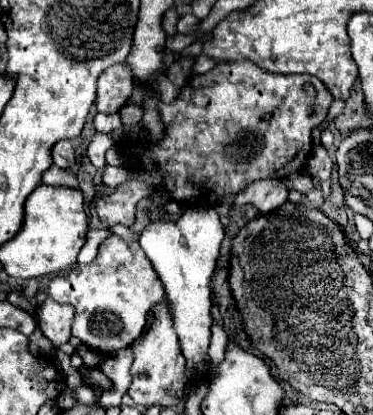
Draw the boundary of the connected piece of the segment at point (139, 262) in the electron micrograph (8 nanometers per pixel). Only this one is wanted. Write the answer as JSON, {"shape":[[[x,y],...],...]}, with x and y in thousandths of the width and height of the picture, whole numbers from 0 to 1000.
{"shape":[[[295,561],[263,595],[263,614],[236,639],[198,639],[188,653],[134,677],[129,716],[155,730],[204,740],[193,807],[214,812],[236,836],[306,851],[349,836],[391,783],[391,754],[440,720],[434,677],[370,581],[332,581]]]}

